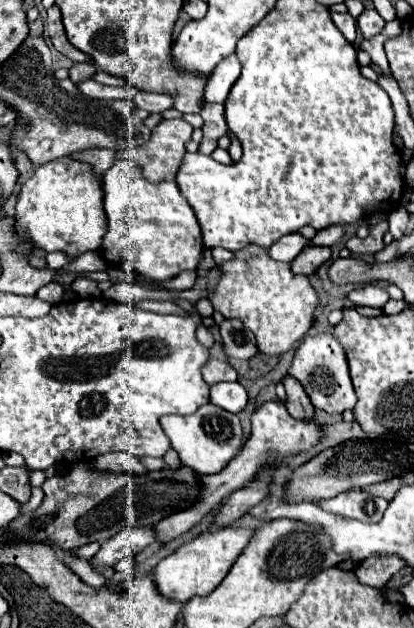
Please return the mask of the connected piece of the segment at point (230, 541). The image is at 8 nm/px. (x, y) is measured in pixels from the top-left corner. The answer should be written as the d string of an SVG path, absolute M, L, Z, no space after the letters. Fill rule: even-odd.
M227 525L227 527L207 531L207 533L193 537L191 541L181 545L177 551L173 551L169 557L165 557L155 567L153 579L157 583L157 589L161 589L161 593L165 597L181 601L181 603L189 601L193 595L211 593L223 581L223 577L229 573L229 569L233 567L237 557L243 553L243 549L249 545L253 533L255 533L255 529L251 529L251 527Z

